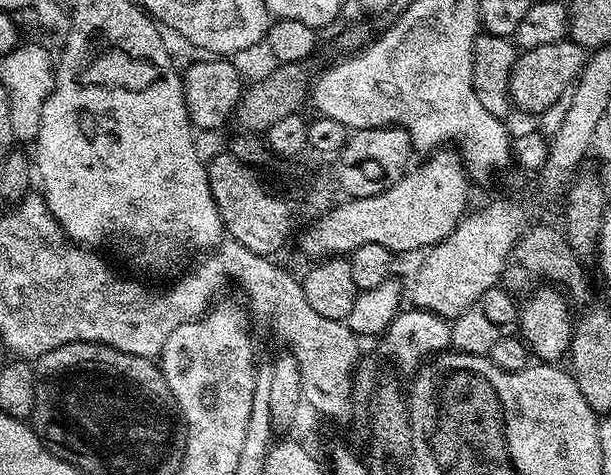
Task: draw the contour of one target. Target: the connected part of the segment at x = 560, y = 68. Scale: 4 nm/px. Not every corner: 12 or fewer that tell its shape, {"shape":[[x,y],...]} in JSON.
{"shape":[[572,40],[521,50],[514,107],[539,116],[566,97],[587,51]]}

